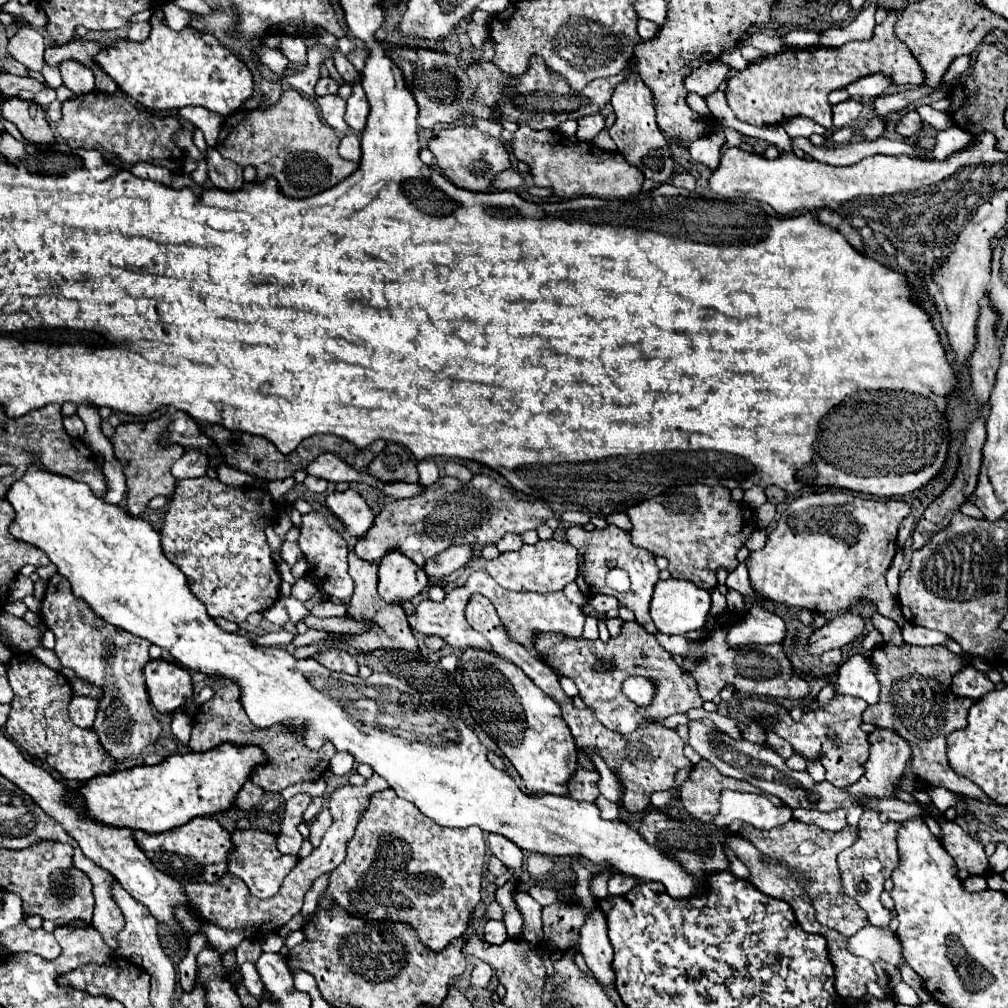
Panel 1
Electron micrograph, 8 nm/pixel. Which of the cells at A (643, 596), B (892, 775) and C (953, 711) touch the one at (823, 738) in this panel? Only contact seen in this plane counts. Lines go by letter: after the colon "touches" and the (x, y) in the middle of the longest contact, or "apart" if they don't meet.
A: apart
B: touches (862, 763)
C: touches (862, 713)

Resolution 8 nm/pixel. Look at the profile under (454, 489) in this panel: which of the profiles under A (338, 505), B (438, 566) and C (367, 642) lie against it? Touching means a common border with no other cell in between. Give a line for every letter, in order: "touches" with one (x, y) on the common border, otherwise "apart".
A: touches (368, 529)
B: touches (444, 549)
C: touches (365, 559)

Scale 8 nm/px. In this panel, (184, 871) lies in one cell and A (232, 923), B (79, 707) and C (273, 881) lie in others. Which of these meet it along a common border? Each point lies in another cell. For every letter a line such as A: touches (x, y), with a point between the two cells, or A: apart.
A: touches (206, 882)
B: apart
C: touches (231, 852)

